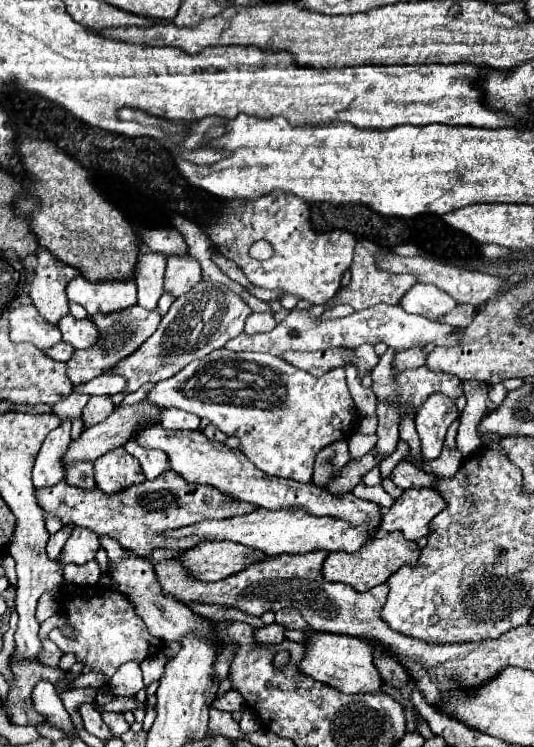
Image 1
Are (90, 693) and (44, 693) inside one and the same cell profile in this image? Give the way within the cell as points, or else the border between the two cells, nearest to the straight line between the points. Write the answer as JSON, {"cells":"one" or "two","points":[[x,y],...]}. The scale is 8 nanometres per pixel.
{"cells":"two","points":[[56,688],[75,728]]}

